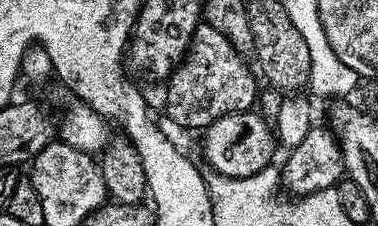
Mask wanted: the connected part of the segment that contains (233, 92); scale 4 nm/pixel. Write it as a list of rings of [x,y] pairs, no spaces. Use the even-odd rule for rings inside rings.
[[[202,23],[198,25],[197,30],[195,31],[195,35],[193,36],[193,42],[189,44],[189,52],[185,54],[180,65],[176,66],[172,70],[171,76],[173,78],[169,81],[169,90],[165,93],[165,113],[170,117],[171,120],[174,121],[177,125],[182,125],[185,129],[198,129],[198,131],[204,131],[209,128],[211,123],[215,123],[219,120],[223,115],[231,115],[232,113],[248,113],[250,110],[254,108],[258,104],[258,96],[259,96],[259,86],[257,87],[258,78],[255,76],[254,70],[251,68],[249,70],[249,65],[244,56],[242,54],[237,53],[235,51],[235,47],[231,47],[231,43],[227,40],[224,35],[222,35],[219,31],[215,31],[215,27],[211,27],[207,23]]]

